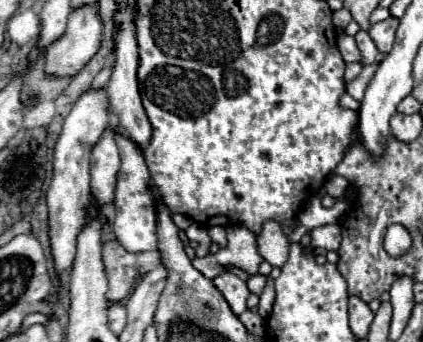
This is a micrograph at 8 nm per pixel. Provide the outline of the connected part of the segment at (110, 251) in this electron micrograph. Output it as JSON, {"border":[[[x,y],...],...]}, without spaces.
{"border":[[[109,241],[103,245],[103,261],[109,279],[107,299],[111,303],[123,301],[133,291],[137,281],[135,257],[137,257],[135,253],[125,251],[117,241]]]}

